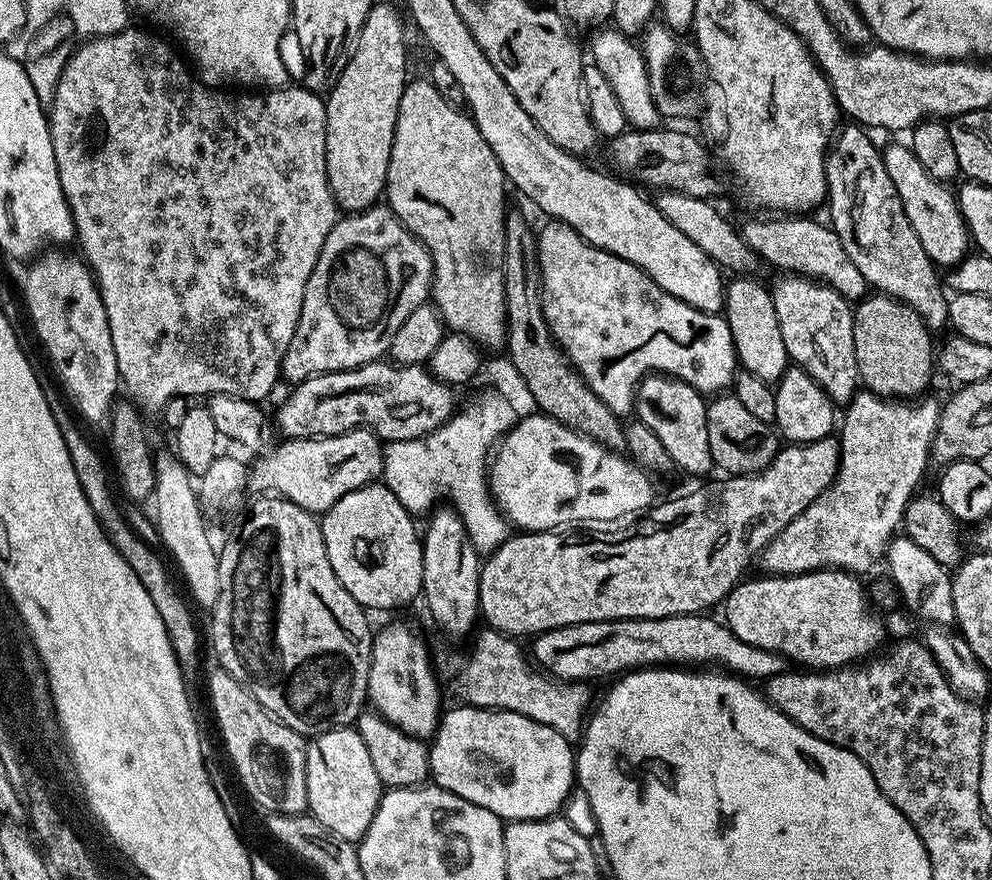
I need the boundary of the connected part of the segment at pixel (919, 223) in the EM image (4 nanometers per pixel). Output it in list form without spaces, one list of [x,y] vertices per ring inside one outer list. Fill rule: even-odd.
[[[907,143],[892,144],[882,152],[886,174],[890,174],[890,182],[894,182],[894,190],[898,190],[898,198],[902,198],[902,210],[906,210],[906,218],[910,218],[910,226],[914,226],[914,234],[918,234],[918,242],[922,242],[922,250],[937,266],[955,266],[969,255],[970,237],[968,227],[960,213],[957,197],[947,183],[930,178],[922,167],[922,162],[914,158],[911,147]]]

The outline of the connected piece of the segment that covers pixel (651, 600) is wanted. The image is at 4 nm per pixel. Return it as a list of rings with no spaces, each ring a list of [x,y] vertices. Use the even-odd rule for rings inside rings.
[[[827,436],[821,440],[815,440],[809,444],[789,443],[781,447],[776,457],[767,464],[760,472],[753,476],[730,476],[725,475],[724,480],[716,480],[712,485],[704,484],[685,496],[676,496],[665,504],[657,503],[647,513],[649,524],[645,526],[644,532],[632,532],[629,536],[620,536],[617,540],[600,540],[599,531],[596,530],[553,530],[550,532],[524,532],[523,534],[509,535],[503,540],[493,552],[487,553],[486,559],[480,566],[480,611],[482,620],[489,628],[495,628],[513,638],[535,638],[542,632],[549,632],[562,626],[574,626],[582,622],[602,622],[603,620],[625,620],[626,618],[670,618],[671,616],[685,616],[691,612],[700,614],[711,604],[719,605],[732,593],[732,589],[740,583],[744,572],[752,564],[752,559],[763,553],[765,546],[775,538],[810,502],[814,502],[832,484],[840,469],[840,441]]]

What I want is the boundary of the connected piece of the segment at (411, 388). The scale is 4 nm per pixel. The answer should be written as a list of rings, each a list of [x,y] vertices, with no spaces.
[[[395,362],[363,364],[357,368],[351,368],[350,370],[338,370],[337,372],[327,372],[326,374],[311,376],[310,378],[306,378],[302,383],[295,385],[295,387],[289,391],[286,402],[282,402],[275,409],[276,428],[281,432],[281,437],[289,440],[314,439],[318,436],[341,436],[355,428],[369,428],[375,436],[379,436],[381,441],[384,442],[391,442],[394,440],[417,440],[420,436],[428,436],[434,429],[438,426],[442,426],[450,417],[452,417],[454,411],[454,405],[452,405],[452,392],[453,389],[445,384],[441,377],[433,376],[427,367],[418,364],[398,364]]]

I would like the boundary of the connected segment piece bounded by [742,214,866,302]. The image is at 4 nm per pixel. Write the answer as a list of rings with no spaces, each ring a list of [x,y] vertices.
[[[752,214],[742,224],[744,241],[755,250],[765,265],[773,264],[780,270],[806,276],[828,284],[838,295],[849,302],[859,302],[866,295],[866,285],[858,266],[850,262],[838,234],[827,223],[808,220],[804,214]]]

